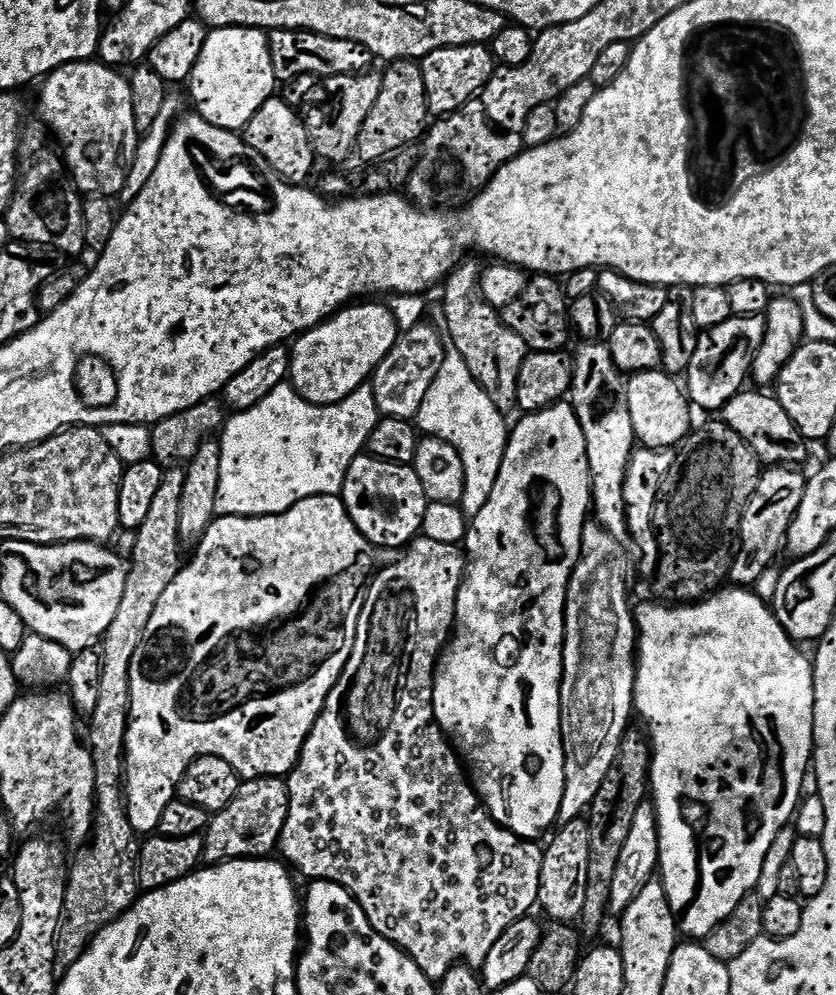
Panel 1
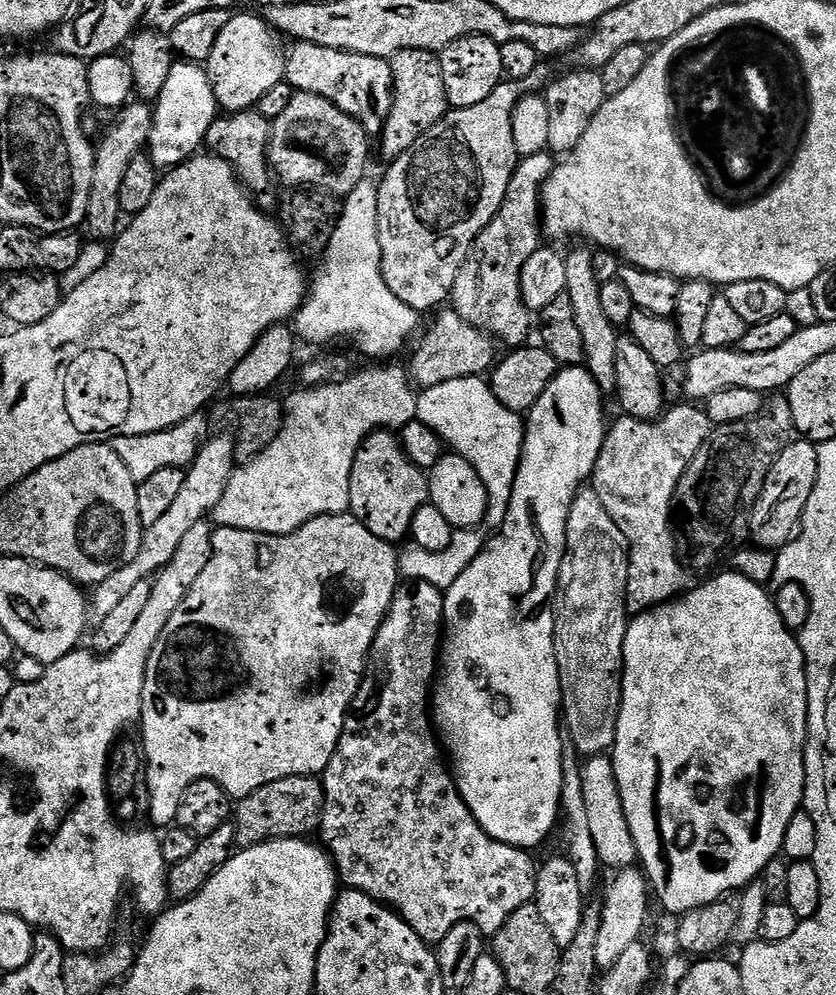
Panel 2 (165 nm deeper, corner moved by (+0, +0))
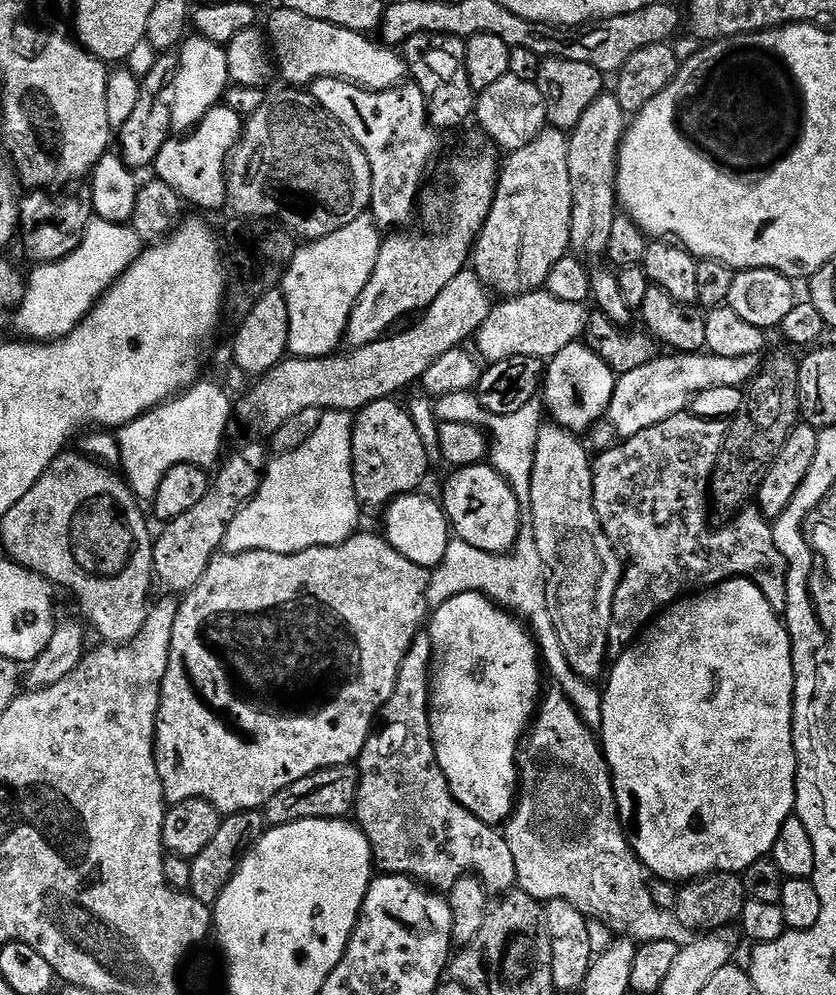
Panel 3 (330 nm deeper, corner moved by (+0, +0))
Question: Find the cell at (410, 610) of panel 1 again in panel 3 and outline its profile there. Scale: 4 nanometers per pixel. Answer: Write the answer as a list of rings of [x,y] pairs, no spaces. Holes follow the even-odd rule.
[[[421,634],[410,646],[398,670],[394,694],[380,711],[380,715],[360,752],[358,771],[360,785],[356,795],[354,820],[366,834],[372,847],[372,859],[381,873],[411,876],[432,890],[447,890],[463,876],[476,876],[492,894],[507,894],[517,887],[514,854],[506,846],[503,831],[482,822],[454,798],[438,766],[432,741],[432,727],[428,721],[428,693],[432,675],[432,638]]]

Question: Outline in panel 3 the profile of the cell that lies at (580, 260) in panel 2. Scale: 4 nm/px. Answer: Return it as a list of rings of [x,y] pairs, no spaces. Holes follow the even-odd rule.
[[[614,94],[598,97],[582,114],[582,122],[568,136],[570,162],[570,190],[572,191],[572,217],[570,218],[570,248],[581,258],[603,257],[608,250],[610,230],[618,215],[616,195],[616,159],[620,156],[620,143],[624,141],[626,113],[618,106]]]

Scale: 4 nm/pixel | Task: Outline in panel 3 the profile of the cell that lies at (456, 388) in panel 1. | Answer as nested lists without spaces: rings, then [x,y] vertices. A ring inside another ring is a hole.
[[[475,391],[448,392],[445,396],[439,397],[435,401],[435,406],[436,415],[441,421],[476,424],[488,433],[490,441],[490,463],[498,474],[502,474],[502,478],[506,478],[506,482],[512,487],[514,494],[518,498],[518,506],[520,507],[520,539],[515,549],[507,554],[478,550],[464,540],[449,539],[446,558],[442,558],[442,562],[438,567],[431,569],[428,578],[429,609],[435,610],[441,608],[446,602],[450,602],[450,598],[454,598],[458,594],[481,592],[489,600],[500,605],[501,608],[515,610],[517,613],[523,614],[526,617],[527,623],[530,625],[531,631],[534,633],[534,639],[542,653],[543,667],[546,669],[547,675],[548,672],[552,675],[551,683],[559,688],[562,694],[566,694],[566,698],[572,703],[574,710],[578,710],[582,722],[586,722],[588,728],[593,730],[600,729],[602,726],[602,702],[604,701],[601,689],[599,687],[596,689],[597,685],[593,681],[579,676],[570,666],[570,662],[567,661],[566,650],[562,650],[562,641],[558,639],[558,630],[554,630],[554,618],[550,618],[550,610],[546,602],[544,563],[538,554],[538,542],[534,538],[530,482],[534,474],[534,454],[538,446],[538,434],[546,423],[546,405],[543,399],[537,398],[526,402],[526,406],[522,406],[522,410],[518,410],[518,414],[506,414],[505,416],[495,416],[485,410],[480,405],[480,400],[476,396]]]

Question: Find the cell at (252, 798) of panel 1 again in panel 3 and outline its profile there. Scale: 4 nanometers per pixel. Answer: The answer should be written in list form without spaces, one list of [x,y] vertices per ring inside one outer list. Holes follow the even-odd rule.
[[[352,764],[323,768],[278,790],[278,794],[274,794],[274,798],[264,804],[264,819],[269,825],[275,826],[293,824],[299,820],[338,820],[347,817],[356,807],[359,785],[360,773]]]

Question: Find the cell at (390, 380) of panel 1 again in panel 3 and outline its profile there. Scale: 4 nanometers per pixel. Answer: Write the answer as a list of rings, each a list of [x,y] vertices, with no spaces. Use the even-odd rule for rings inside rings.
[[[547,290],[508,298],[493,307],[484,325],[476,331],[475,351],[479,359],[488,364],[519,356],[547,362],[583,337],[589,315],[585,305],[562,302],[562,298],[554,298]]]

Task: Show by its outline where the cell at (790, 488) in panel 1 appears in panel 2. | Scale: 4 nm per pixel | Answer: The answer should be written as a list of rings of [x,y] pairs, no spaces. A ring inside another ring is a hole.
[[[793,439],[780,449],[774,466],[762,486],[762,494],[748,517],[748,532],[757,549],[779,550],[796,535],[806,502],[814,490],[818,478],[818,447],[811,440]]]

